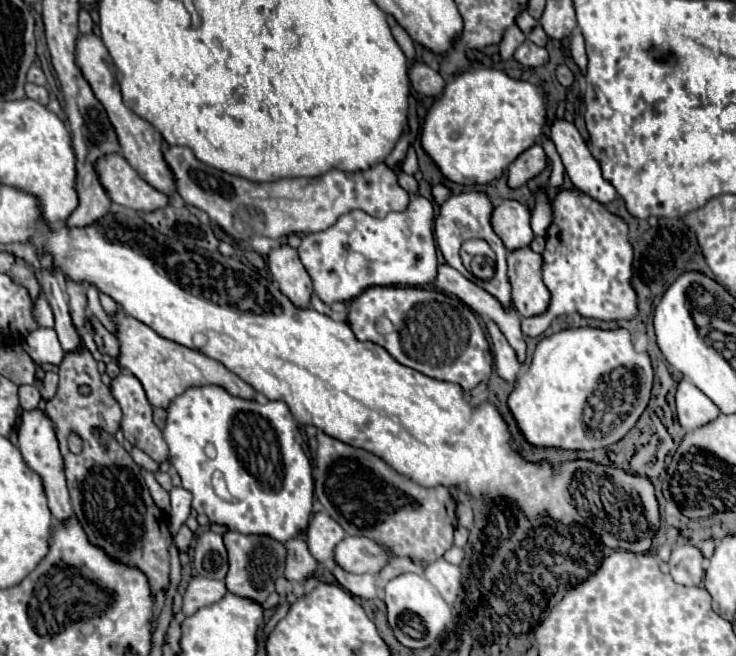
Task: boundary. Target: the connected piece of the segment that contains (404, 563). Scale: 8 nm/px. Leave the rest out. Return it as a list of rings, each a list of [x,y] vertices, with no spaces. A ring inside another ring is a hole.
[[[395,557],[393,561],[389,561],[389,565],[381,571],[381,579],[383,581],[391,581],[393,577],[397,575],[403,575],[403,573],[421,573],[421,563],[409,559],[409,557]]]

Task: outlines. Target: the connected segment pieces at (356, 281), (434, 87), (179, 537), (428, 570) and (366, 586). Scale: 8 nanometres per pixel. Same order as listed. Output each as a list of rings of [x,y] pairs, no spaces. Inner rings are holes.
[[[413,197],[405,211],[389,213],[383,219],[351,211],[329,229],[303,235],[299,257],[313,279],[313,293],[325,305],[331,305],[335,301],[351,301],[373,285],[433,285],[437,275],[433,217],[433,203],[425,197]],[[353,255],[361,255],[363,265],[353,265]]]
[[[415,63],[411,67],[409,79],[411,79],[411,85],[417,93],[421,93],[425,97],[433,97],[433,99],[439,99],[443,93],[443,87],[445,87],[445,81],[439,75],[439,71],[435,71],[423,63]]]
[[[181,525],[181,529],[177,531],[175,535],[175,545],[179,551],[189,551],[189,545],[191,545],[191,539],[193,539],[193,533],[189,531],[187,525]]]
[[[437,559],[425,565],[425,579],[441,593],[449,605],[453,605],[461,589],[461,569],[457,565],[447,563],[445,559]]]
[[[337,563],[333,565],[333,571],[335,579],[339,581],[339,585],[343,589],[347,589],[349,593],[361,597],[361,599],[373,599],[377,595],[377,583],[375,583],[375,577],[373,575],[357,575],[357,573],[349,573],[345,569],[341,569]]]

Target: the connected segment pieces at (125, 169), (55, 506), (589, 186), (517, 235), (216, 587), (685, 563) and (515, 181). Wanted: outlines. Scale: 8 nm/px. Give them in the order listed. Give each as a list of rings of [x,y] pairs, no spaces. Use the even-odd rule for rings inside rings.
[[[119,153],[101,157],[97,161],[97,173],[101,173],[101,183],[109,197],[123,207],[151,213],[169,205],[167,195],[151,187]]]
[[[35,409],[33,413],[23,411],[21,423],[17,427],[17,439],[19,439],[19,449],[21,449],[23,459],[43,479],[53,519],[59,521],[59,523],[69,523],[69,519],[73,517],[73,509],[71,509],[69,491],[67,491],[67,485],[65,485],[65,475],[63,475],[63,457],[59,453],[57,437],[55,437],[55,431],[53,431],[53,425],[51,425],[49,417],[41,409]]]
[[[555,121],[551,127],[551,139],[573,185],[601,203],[613,203],[617,191],[603,177],[601,163],[591,155],[577,127],[567,121]]]
[[[505,199],[493,207],[491,225],[509,251],[527,247],[533,239],[533,231],[529,225],[529,209],[513,199]]]
[[[193,577],[187,585],[187,591],[183,595],[183,615],[193,615],[201,607],[209,607],[223,599],[227,593],[227,587],[223,581],[213,581],[207,577]]]
[[[681,545],[681,547],[673,549],[669,567],[671,567],[671,577],[679,585],[689,585],[689,587],[695,585],[697,587],[697,585],[701,585],[701,581],[705,577],[703,557],[695,547],[689,547],[689,545]]]
[[[533,145],[525,153],[521,153],[517,161],[509,165],[507,185],[511,189],[517,189],[525,185],[529,179],[533,179],[535,175],[539,175],[543,169],[545,169],[545,151],[541,145]]]

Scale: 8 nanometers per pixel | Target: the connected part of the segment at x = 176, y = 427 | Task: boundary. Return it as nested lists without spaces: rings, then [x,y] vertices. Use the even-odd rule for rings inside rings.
[[[207,385],[207,387],[195,387],[195,389],[187,389],[183,395],[179,395],[167,409],[167,425],[163,429],[163,437],[165,437],[165,443],[169,445],[169,453],[171,453],[171,463],[175,467],[175,471],[179,473],[181,481],[183,481],[183,487],[193,495],[193,509],[197,509],[197,513],[205,513],[209,517],[211,523],[221,523],[221,525],[227,525],[231,531],[237,531],[237,533],[245,533],[245,535],[267,535],[279,543],[285,543],[293,537],[297,537],[299,533],[303,533],[307,529],[307,523],[309,523],[309,517],[311,517],[311,507],[313,507],[313,477],[311,477],[311,463],[303,451],[303,437],[301,437],[301,431],[293,419],[293,415],[289,413],[287,405],[283,401],[245,401],[245,399],[239,399],[239,397],[231,397],[229,393],[225,393],[225,389],[217,387],[217,385]],[[233,421],[235,421],[235,453],[233,453],[233,435],[231,435],[231,427],[233,427]],[[211,443],[215,449],[217,449],[217,455],[215,459],[209,459],[205,455],[205,445]],[[213,471],[221,471],[223,477],[225,477],[225,483],[227,483],[227,489],[231,493],[231,497],[235,499],[233,503],[227,503],[223,501],[221,497],[217,497],[213,493],[213,485],[211,485],[211,477],[213,477]]]

